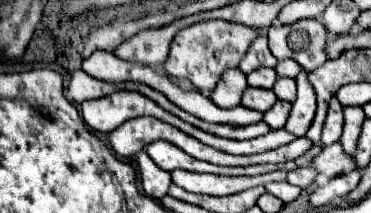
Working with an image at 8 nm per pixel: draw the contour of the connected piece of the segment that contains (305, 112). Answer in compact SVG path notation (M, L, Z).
M300 71L296 83L298 83L298 97L292 103L292 111L286 123L286 131L290 131L296 137L304 137L312 119L314 119L314 111L316 111L316 95L310 87L310 83L306 81L306 71Z

